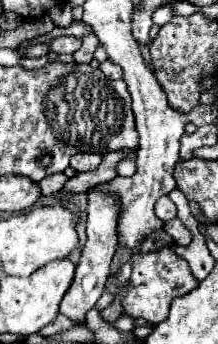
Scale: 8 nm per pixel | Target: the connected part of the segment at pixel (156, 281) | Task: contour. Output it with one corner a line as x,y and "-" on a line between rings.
169,246
149,252
149,254
133,254
133,274
131,274
131,288
123,298
125,314
133,318
145,318
153,326
167,318
171,300
183,296
199,286
199,280
193,276
187,260
179,258

